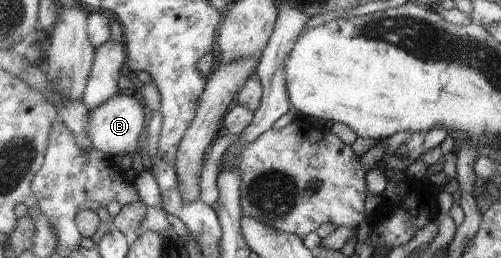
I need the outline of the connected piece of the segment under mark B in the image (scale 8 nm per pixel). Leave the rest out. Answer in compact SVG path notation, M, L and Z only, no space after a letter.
M121 91L114 94L110 100L102 102L96 110L88 111L88 138L92 142L93 148L104 151L105 155L111 160L115 156L125 155L129 152L136 152L138 147L138 138L142 136L146 128L144 120L144 110L136 102L136 98L122 94Z

